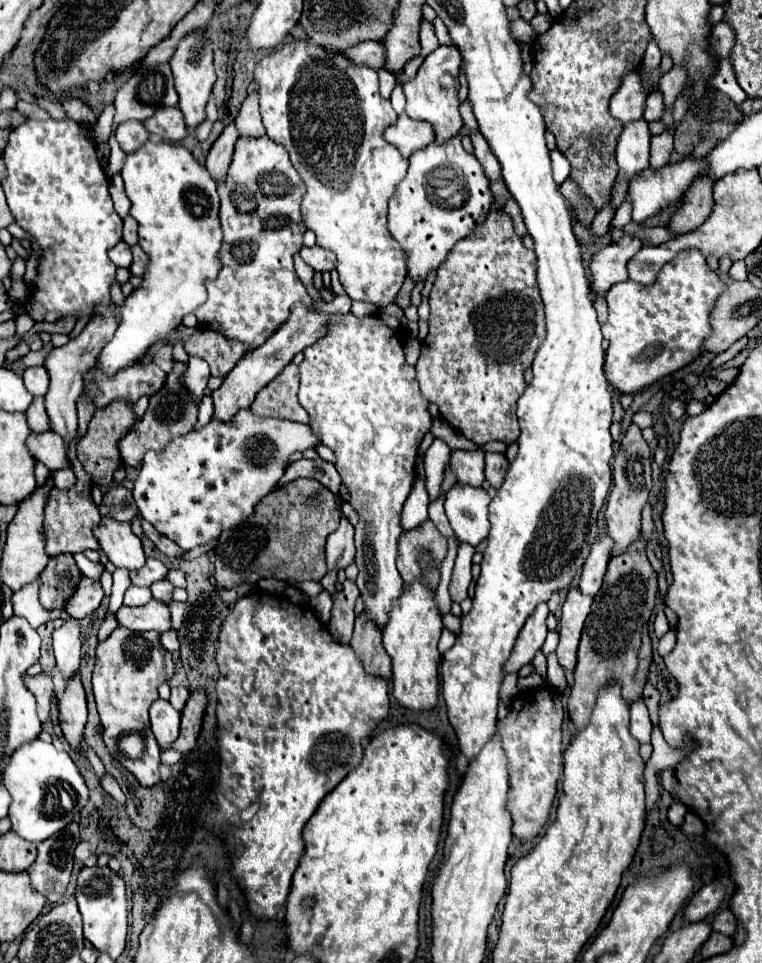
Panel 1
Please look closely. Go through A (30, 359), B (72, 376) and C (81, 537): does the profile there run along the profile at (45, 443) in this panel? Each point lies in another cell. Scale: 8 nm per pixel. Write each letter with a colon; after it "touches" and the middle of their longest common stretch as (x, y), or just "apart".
A: apart
B: touches (60, 436)
C: touches (67, 455)

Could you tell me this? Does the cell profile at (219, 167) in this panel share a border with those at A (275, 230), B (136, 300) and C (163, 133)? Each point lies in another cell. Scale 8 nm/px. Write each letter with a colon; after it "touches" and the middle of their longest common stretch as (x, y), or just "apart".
A: touches (230, 163)
B: touches (210, 175)
C: apart

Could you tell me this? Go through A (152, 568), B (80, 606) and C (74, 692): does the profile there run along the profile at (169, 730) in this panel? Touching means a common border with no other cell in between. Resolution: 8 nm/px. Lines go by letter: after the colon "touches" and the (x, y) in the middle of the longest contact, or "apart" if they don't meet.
A: apart
B: apart
C: apart

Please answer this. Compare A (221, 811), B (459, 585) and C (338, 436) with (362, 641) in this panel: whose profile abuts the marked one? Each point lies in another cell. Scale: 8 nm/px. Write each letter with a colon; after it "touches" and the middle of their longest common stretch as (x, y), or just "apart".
A: touches (364, 665)
B: apart
C: touches (372, 619)

